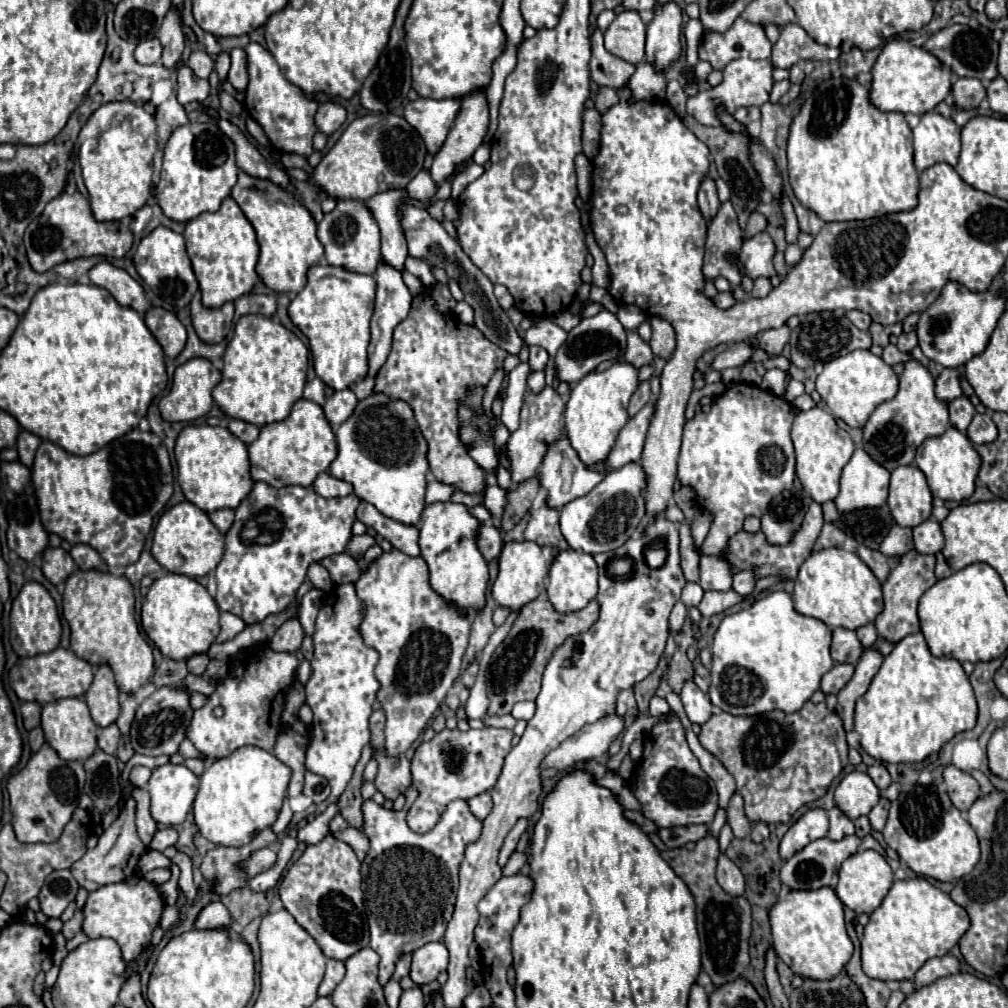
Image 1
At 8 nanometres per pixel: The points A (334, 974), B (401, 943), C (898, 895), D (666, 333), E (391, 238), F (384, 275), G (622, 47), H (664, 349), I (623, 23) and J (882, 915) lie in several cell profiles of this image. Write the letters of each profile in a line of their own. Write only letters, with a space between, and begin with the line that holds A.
A
B
C J
D H
E
F
G I

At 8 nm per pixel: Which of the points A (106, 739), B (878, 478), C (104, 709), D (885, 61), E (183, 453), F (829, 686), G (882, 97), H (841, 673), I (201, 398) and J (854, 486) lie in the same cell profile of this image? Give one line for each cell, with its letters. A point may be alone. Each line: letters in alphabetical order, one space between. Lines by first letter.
A
B J
C
D G
E
F H
I

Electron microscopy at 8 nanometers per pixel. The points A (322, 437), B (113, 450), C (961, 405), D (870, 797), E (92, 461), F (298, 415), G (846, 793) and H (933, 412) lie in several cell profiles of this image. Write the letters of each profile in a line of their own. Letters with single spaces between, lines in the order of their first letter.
A F
B E
C
D G
H

